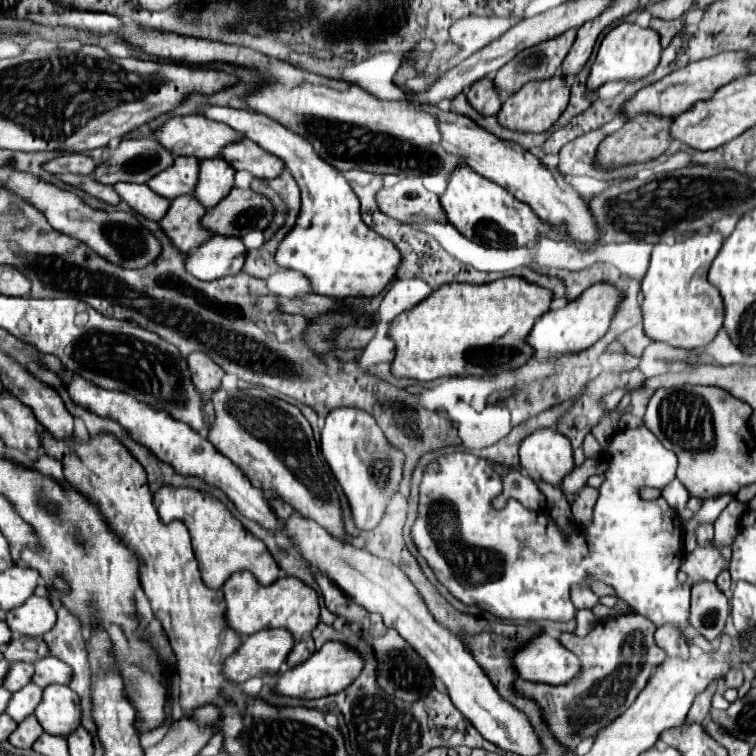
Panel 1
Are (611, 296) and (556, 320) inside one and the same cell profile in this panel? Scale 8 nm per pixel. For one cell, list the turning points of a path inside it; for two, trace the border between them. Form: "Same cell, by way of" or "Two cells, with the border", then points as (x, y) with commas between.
Same cell, by way of (558, 320)

